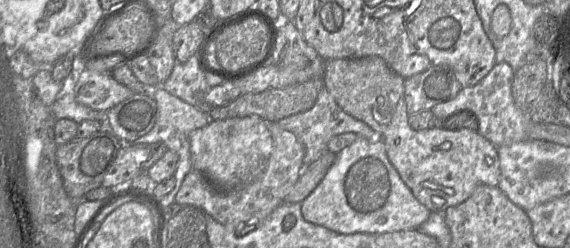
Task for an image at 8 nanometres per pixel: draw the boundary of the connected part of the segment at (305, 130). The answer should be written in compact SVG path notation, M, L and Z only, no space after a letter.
M323 87L318 94L315 104L307 111L297 113L277 121L278 125L292 132L305 148L304 165L315 162L327 151L327 144L336 135L352 132L368 140L380 140L382 138L376 131L364 122L346 113L335 101L333 96Z

